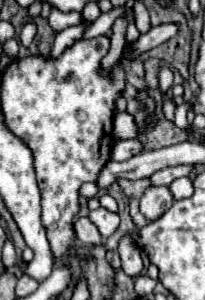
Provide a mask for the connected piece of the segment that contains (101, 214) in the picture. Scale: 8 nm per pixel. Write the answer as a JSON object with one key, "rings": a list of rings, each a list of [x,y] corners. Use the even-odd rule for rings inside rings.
{"rings":[[[106,208],[92,210],[92,212],[90,212],[90,220],[92,220],[92,222],[98,226],[98,230],[100,230],[102,238],[108,238],[108,236],[112,236],[112,234],[116,232],[118,224],[120,224],[120,218],[118,218],[118,214],[114,214],[114,212],[108,212]]]}

